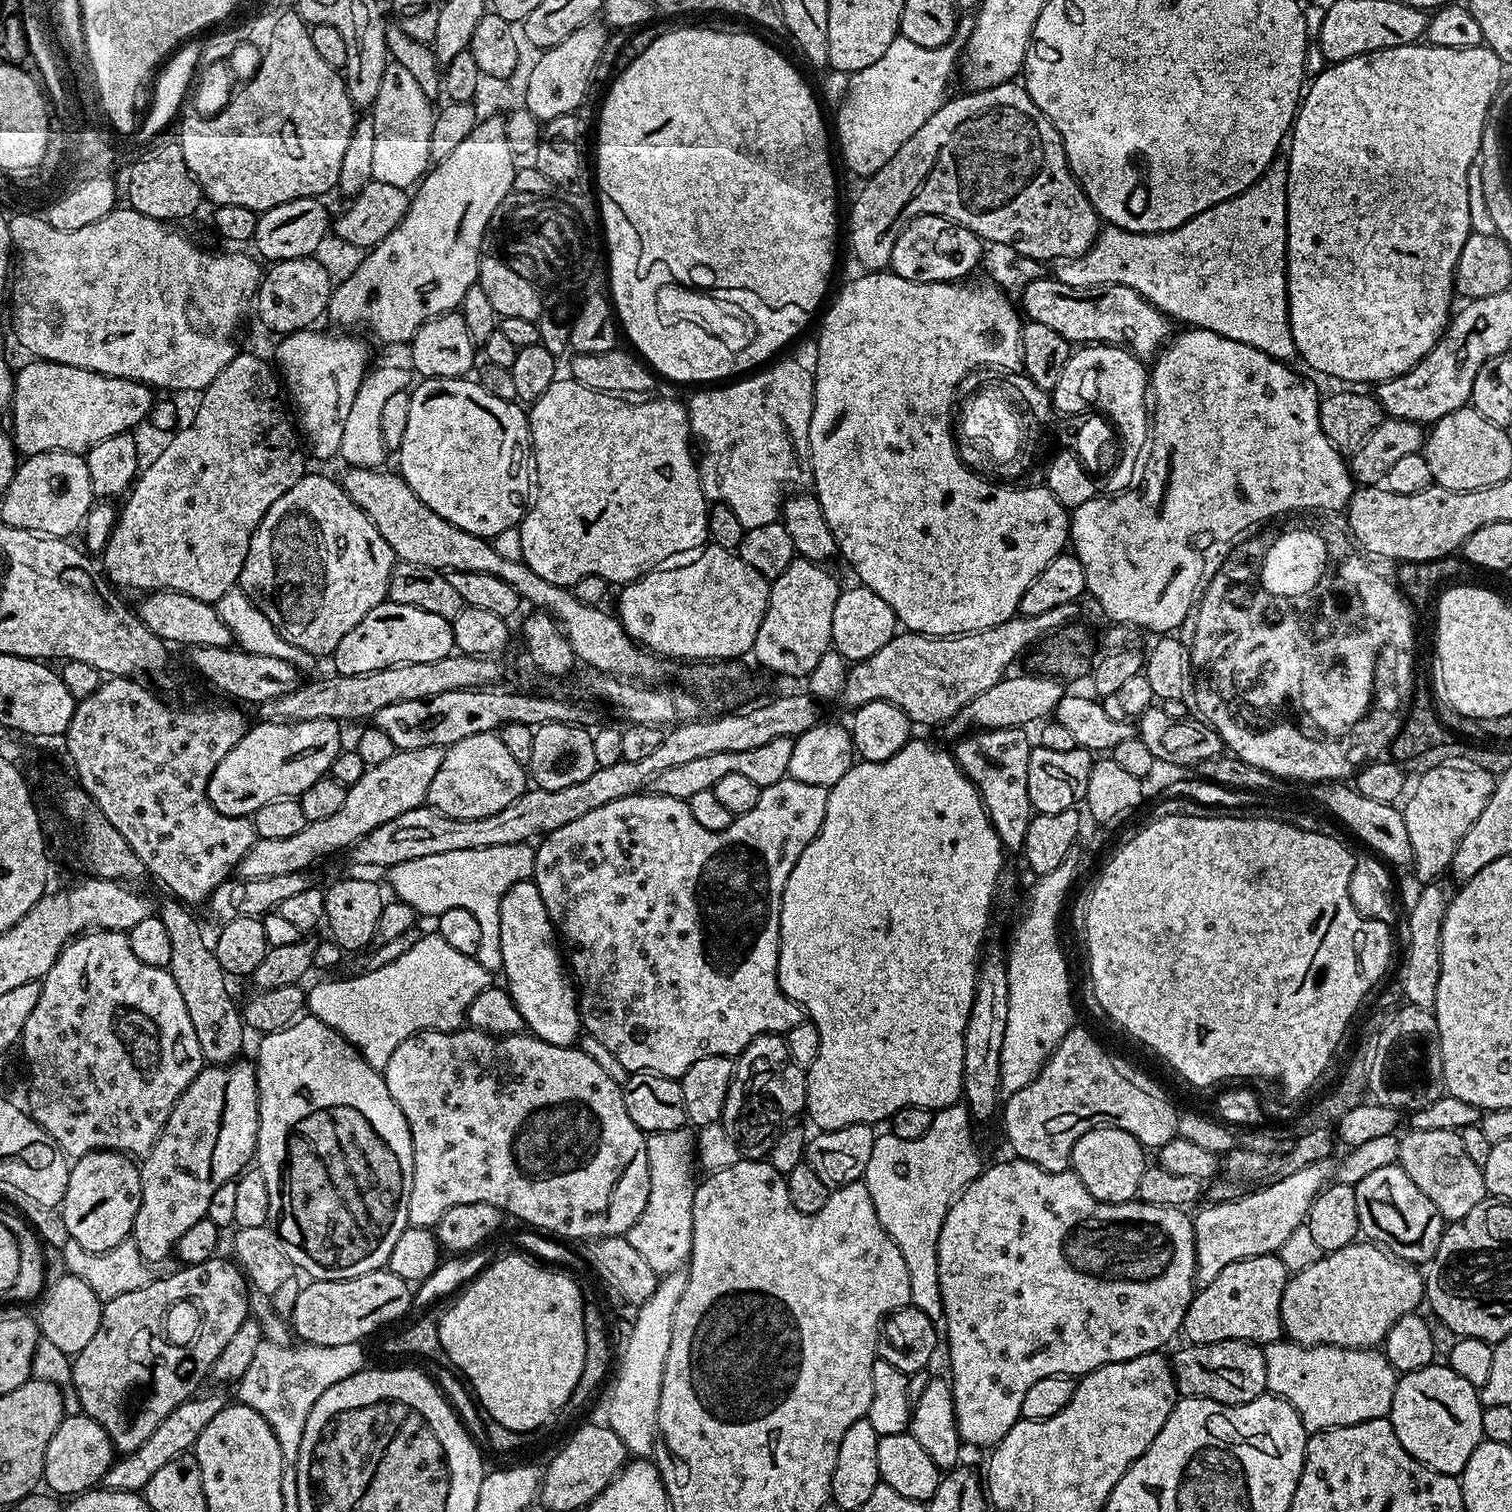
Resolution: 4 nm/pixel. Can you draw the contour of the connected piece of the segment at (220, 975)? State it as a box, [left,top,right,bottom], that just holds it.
[158,898,246,1066]

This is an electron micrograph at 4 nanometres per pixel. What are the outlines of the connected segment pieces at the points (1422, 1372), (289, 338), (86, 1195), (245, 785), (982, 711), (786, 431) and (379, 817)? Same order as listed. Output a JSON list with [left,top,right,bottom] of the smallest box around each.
[[1390,1362,1484,1477],[275,330,370,460],[59,1152,140,1252],[208,720,342,817],[946,674,1066,738],[686,360,816,529],[238,746,445,879]]

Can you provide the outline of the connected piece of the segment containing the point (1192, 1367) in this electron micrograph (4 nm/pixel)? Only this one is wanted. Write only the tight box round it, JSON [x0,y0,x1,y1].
[1170,1340,1267,1405]

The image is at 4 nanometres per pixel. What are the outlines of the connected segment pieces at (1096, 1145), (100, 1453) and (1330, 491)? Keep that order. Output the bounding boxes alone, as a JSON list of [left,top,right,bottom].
[[1070,1128,1146,1204],[43,1414,118,1498],[1071,327,1354,634]]

